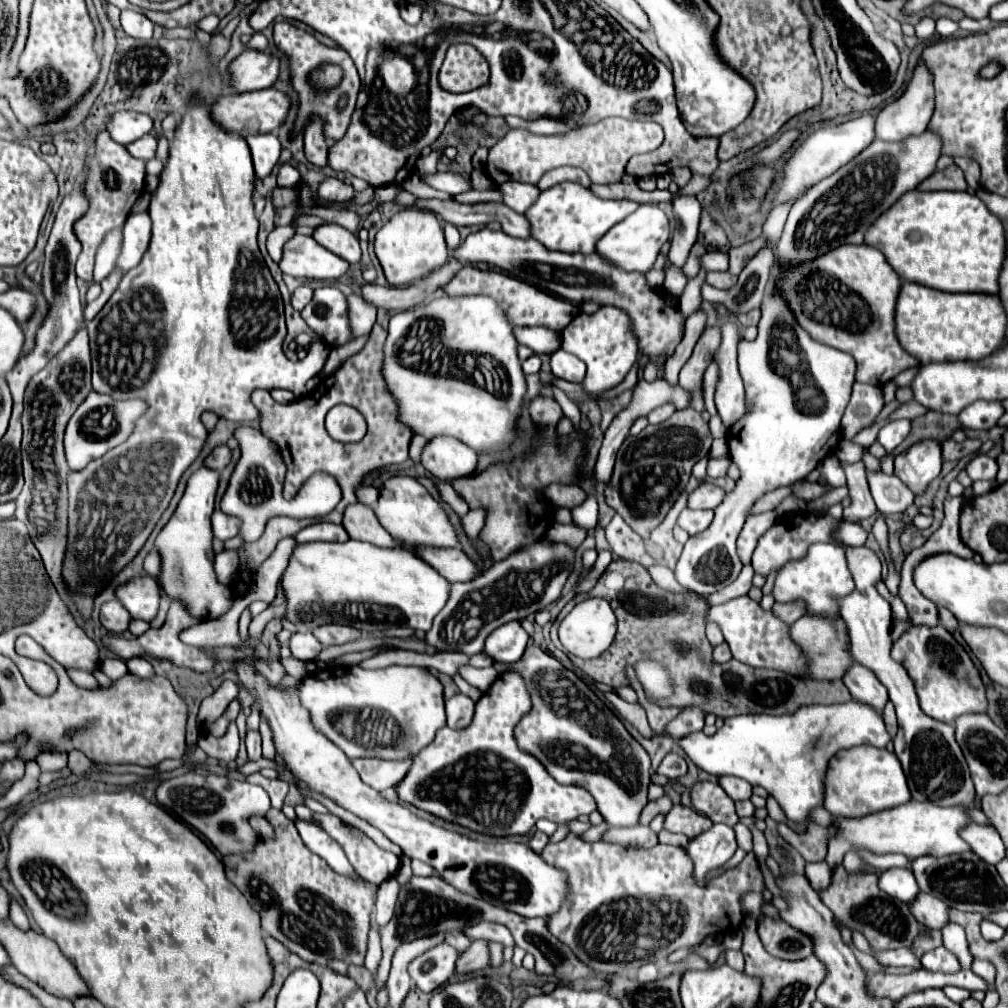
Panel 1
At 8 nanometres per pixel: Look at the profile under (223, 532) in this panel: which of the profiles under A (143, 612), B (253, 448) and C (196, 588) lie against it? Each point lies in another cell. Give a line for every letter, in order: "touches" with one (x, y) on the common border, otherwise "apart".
A: apart
B: touches (235, 516)
C: touches (211, 524)

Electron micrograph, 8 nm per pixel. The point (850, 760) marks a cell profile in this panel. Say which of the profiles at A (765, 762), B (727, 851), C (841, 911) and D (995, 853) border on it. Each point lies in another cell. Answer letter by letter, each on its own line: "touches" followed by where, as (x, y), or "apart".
A: touches (839, 751)
B: apart
C: apart
D: apart

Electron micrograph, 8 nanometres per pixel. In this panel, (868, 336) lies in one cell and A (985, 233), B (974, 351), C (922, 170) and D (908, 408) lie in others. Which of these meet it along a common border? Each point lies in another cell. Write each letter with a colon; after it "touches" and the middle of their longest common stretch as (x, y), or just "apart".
A: touches (885, 258)
B: touches (894, 329)
C: touches (820, 254)
D: apart

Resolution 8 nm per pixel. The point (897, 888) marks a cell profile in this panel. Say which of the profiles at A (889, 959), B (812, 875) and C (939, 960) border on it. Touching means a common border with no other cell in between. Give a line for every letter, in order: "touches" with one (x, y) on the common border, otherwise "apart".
A: apart
B: apart
C: apart

